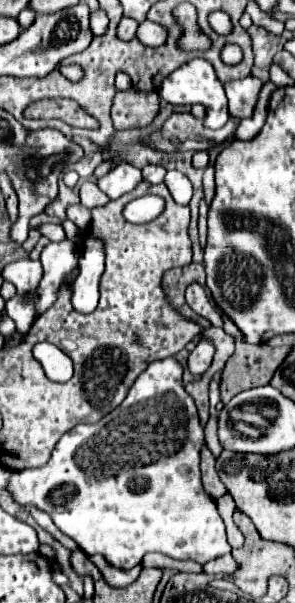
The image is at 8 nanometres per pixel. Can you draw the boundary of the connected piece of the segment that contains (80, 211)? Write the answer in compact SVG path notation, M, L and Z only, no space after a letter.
M81 204L69 206L66 215L80 230L86 229L91 221L91 210Z

